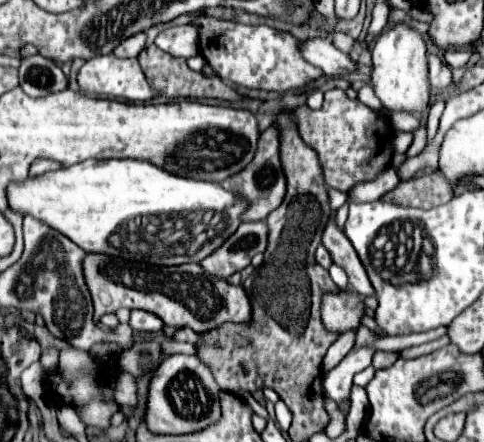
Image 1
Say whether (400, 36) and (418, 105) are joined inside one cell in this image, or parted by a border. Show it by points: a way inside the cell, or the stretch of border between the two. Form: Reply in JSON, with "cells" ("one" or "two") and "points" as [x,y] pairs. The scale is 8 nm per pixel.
{"cells":"one","points":[[404,70]]}

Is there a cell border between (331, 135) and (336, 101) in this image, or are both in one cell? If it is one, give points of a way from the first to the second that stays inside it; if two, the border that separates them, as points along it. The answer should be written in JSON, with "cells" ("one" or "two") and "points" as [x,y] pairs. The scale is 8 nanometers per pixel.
{"cells":"one","points":[[328,118]]}

